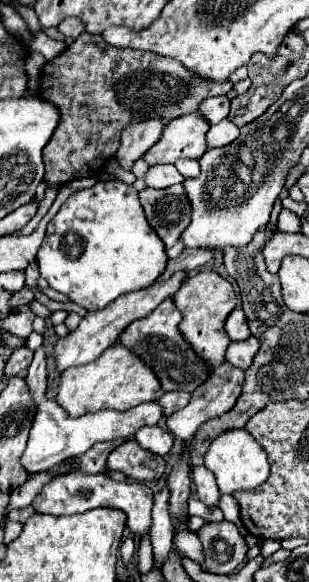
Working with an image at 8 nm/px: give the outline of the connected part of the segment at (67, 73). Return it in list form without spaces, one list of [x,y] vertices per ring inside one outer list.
[[[82,32],[74,44],[66,48],[60,56],[46,62],[40,76],[40,88],[38,96],[46,102],[54,104],[60,112],[60,122],[50,138],[50,142],[44,146],[44,182],[46,186],[62,186],[66,182],[78,180],[78,178],[98,178],[106,166],[106,162],[116,154],[120,146],[120,132],[126,124],[134,120],[144,118],[162,118],[172,120],[180,114],[190,114],[198,110],[198,104],[208,96],[220,96],[228,94],[232,90],[230,82],[202,82],[200,78],[194,78],[184,66],[176,60],[170,60],[166,56],[158,56],[154,52],[142,52],[134,48],[120,48],[108,44],[102,36]]]

